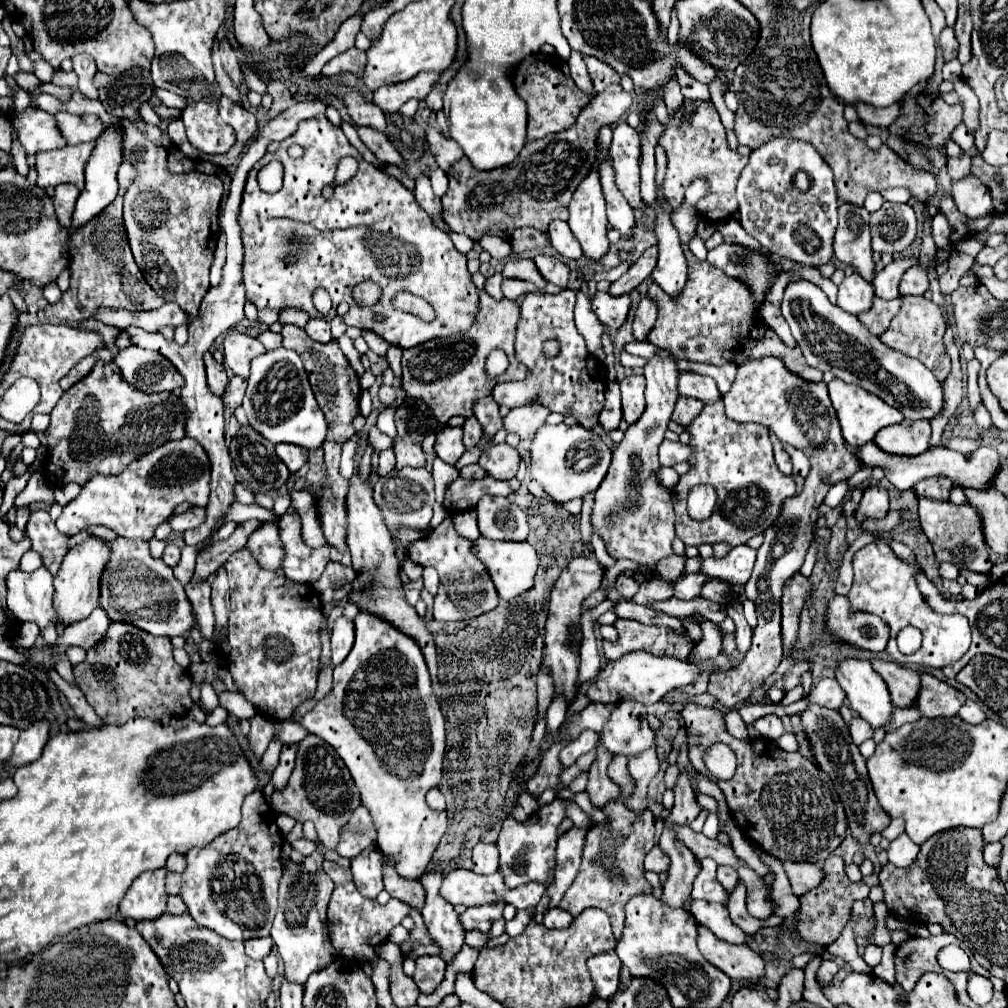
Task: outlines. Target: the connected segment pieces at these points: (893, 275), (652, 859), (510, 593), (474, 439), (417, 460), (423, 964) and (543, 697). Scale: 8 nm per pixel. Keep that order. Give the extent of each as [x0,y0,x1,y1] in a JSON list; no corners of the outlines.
[[872,257,916,301],[644,843,670,873],[472,537,538,601],[464,417,482,449],[394,399,432,469],[414,955,446,993],[536,669,554,723]]

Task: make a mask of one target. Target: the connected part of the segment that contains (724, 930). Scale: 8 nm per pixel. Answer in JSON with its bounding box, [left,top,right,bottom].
[690,901,748,943]

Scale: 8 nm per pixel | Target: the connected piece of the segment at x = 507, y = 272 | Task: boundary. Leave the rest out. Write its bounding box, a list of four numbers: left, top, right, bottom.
[502,257,548,289]

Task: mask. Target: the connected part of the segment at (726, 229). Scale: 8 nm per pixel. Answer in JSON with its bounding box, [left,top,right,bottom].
[718,221,762,251]

